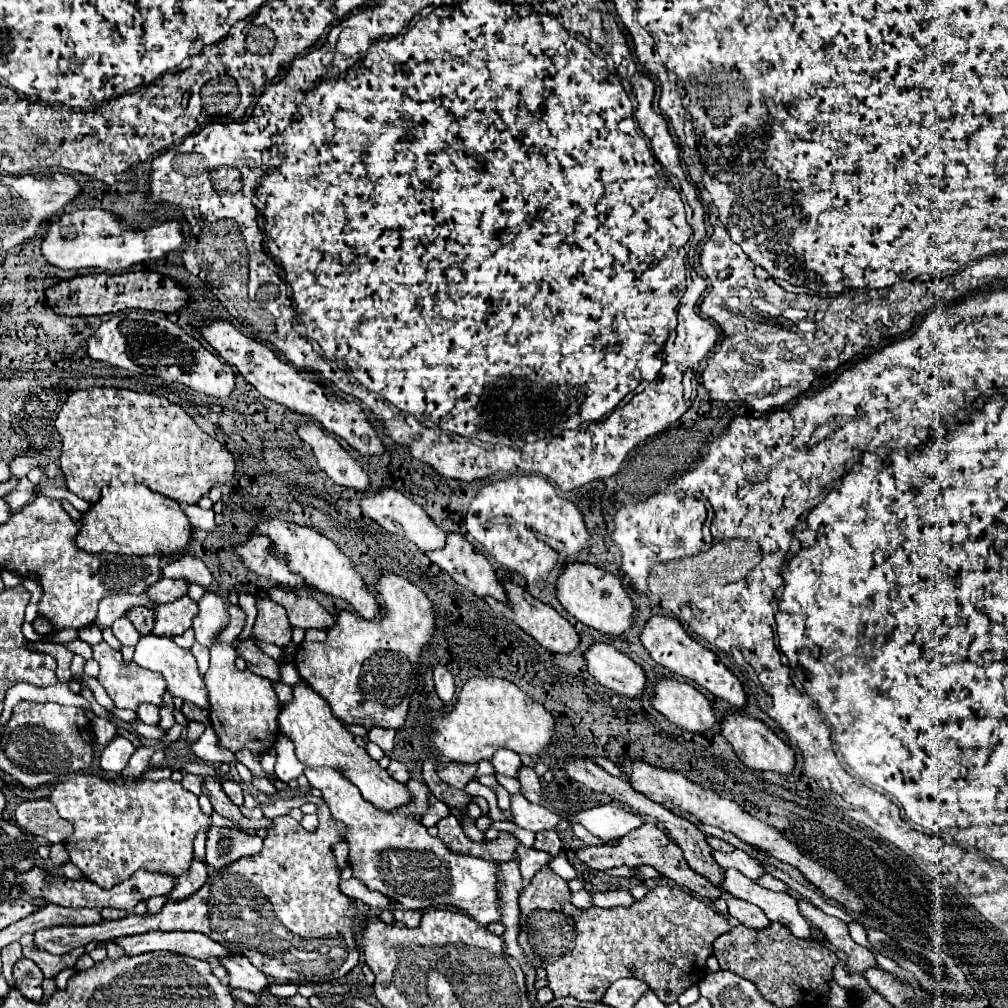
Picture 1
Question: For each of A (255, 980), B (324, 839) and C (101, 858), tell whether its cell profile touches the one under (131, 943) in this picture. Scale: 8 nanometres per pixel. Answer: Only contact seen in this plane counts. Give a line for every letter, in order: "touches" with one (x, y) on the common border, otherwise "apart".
A: touches (224, 958)
B: touches (180, 930)
C: apart

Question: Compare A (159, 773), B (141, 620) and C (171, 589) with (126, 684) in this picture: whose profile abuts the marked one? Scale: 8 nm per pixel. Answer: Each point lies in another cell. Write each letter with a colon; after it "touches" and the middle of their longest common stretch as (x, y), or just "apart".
A: apart
B: apart
C: apart

